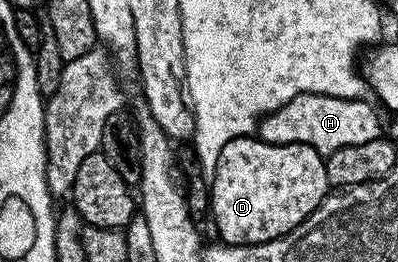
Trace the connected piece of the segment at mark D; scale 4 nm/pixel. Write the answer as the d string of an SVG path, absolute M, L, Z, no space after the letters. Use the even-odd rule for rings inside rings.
M248 135L246 137L238 137L229 143L225 143L225 147L221 151L221 155L217 159L217 167L215 168L215 176L210 178L210 216L215 216L215 229L219 232L218 240L229 245L260 245L266 241L272 241L278 237L284 237L293 227L300 225L305 218L312 213L328 196L329 186L327 183L327 162L325 157L318 153L313 147L307 145L270 145L267 141L262 141L258 136Z

